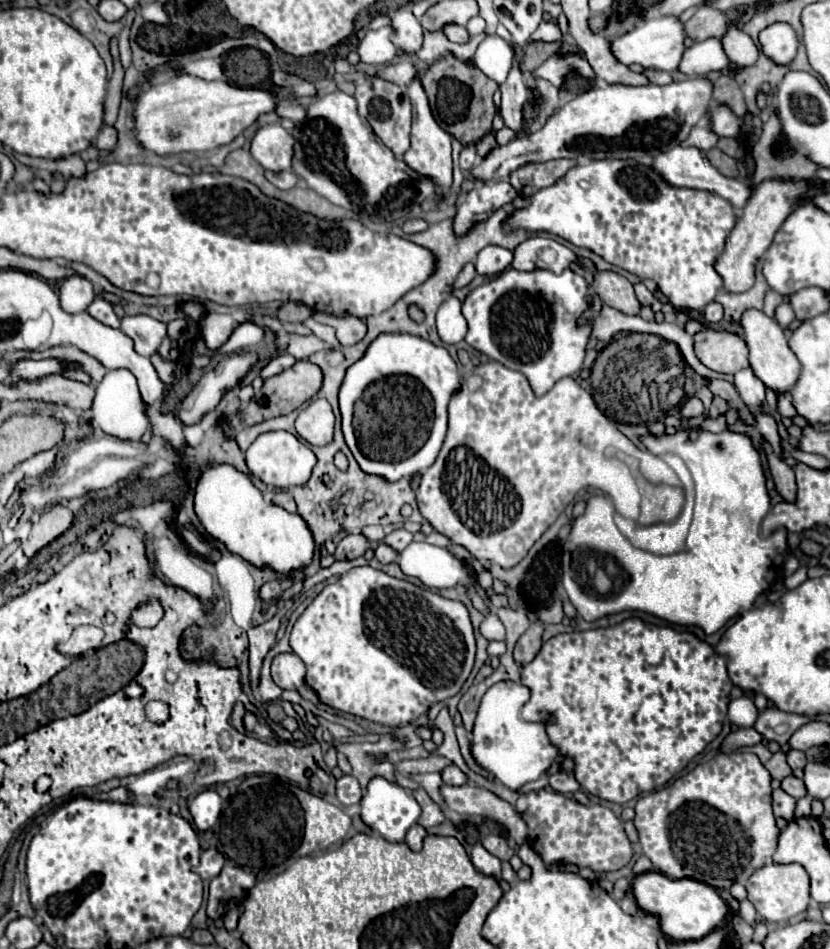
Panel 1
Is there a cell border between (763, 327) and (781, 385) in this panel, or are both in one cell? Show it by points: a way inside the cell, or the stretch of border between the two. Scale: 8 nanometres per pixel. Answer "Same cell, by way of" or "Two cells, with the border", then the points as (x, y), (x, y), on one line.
Same cell, by way of (776, 372)

